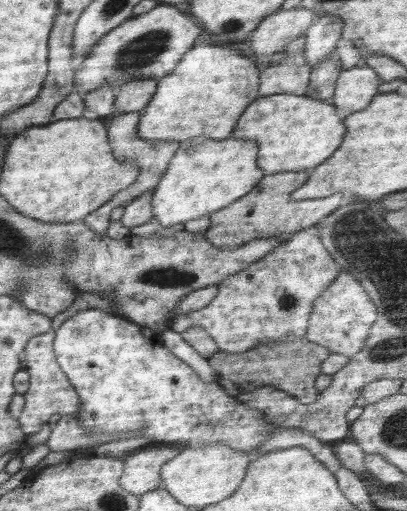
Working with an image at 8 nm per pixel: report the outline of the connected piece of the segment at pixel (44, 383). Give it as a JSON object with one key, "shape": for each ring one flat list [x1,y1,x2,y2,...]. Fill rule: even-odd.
{"shape":[[53,329,42,334,42,337,34,337,34,341,30,341,30,349,26,349,26,357,21,359,22,370,26,370,30,376,28,391,23,394,25,397,24,411,21,412,21,417,18,418,24,438,38,433,52,415,59,413,61,416,76,416,78,409,80,409,78,391,74,389,72,381,58,365,56,351,53,349,55,339,56,331]]}

